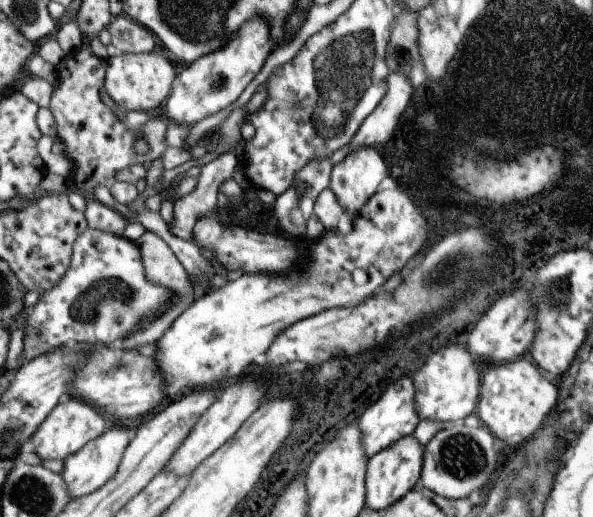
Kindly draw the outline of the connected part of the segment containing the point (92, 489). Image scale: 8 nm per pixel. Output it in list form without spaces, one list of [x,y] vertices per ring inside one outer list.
[[[111,426],[102,437],[95,438],[95,441],[85,446],[79,453],[73,454],[64,461],[61,474],[63,480],[67,482],[67,490],[72,499],[95,493],[99,488],[106,486],[115,474],[118,474],[119,464],[123,461],[127,446],[132,442],[132,435],[132,432],[123,426],[117,426],[117,428]]]

